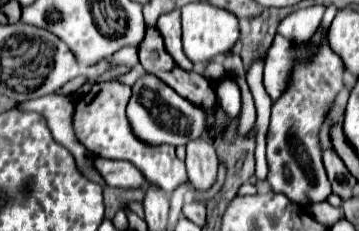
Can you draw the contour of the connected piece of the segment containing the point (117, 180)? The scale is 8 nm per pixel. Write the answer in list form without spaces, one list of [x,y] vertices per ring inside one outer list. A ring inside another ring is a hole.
[[[92,159],[94,169],[100,173],[104,183],[108,187],[122,187],[122,189],[148,189],[148,181],[140,173],[138,167],[134,167],[128,161],[114,161],[114,159]]]

